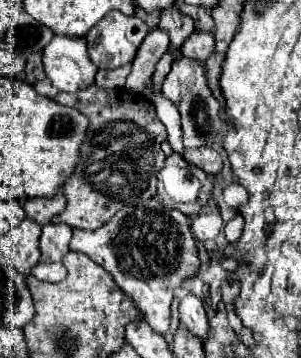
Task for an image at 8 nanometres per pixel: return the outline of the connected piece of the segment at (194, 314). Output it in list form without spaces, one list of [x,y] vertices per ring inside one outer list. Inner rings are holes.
[[[188,294],[180,300],[180,322],[184,328],[188,328],[202,342],[206,340],[206,334],[210,334],[206,310],[204,310],[202,302],[192,294]]]

